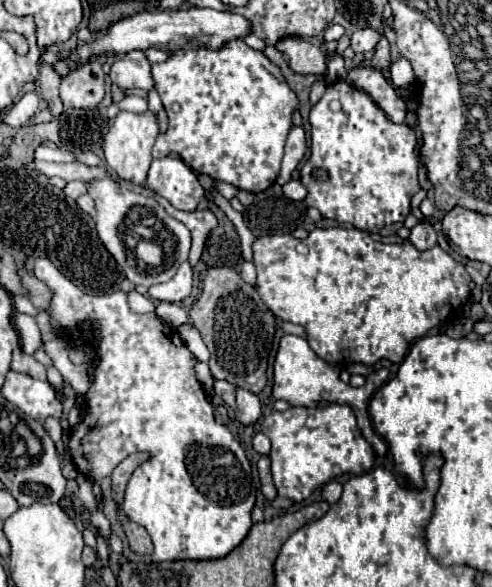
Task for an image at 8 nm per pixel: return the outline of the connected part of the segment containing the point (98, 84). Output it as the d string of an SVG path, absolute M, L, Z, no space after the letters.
M98 59L80 65L64 77L60 99L68 109L94 109L104 99L104 71Z

